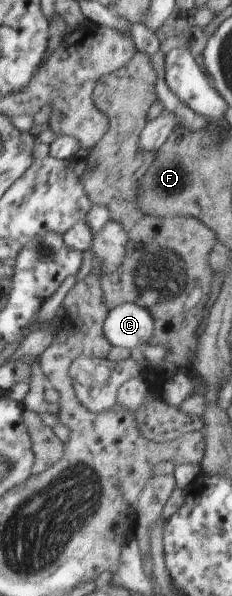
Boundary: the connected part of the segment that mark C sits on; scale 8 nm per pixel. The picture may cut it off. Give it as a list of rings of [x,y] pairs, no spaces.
[[[137,302],[120,303],[109,308],[103,325],[105,338],[112,346],[135,348],[152,344],[155,323],[152,313]]]

